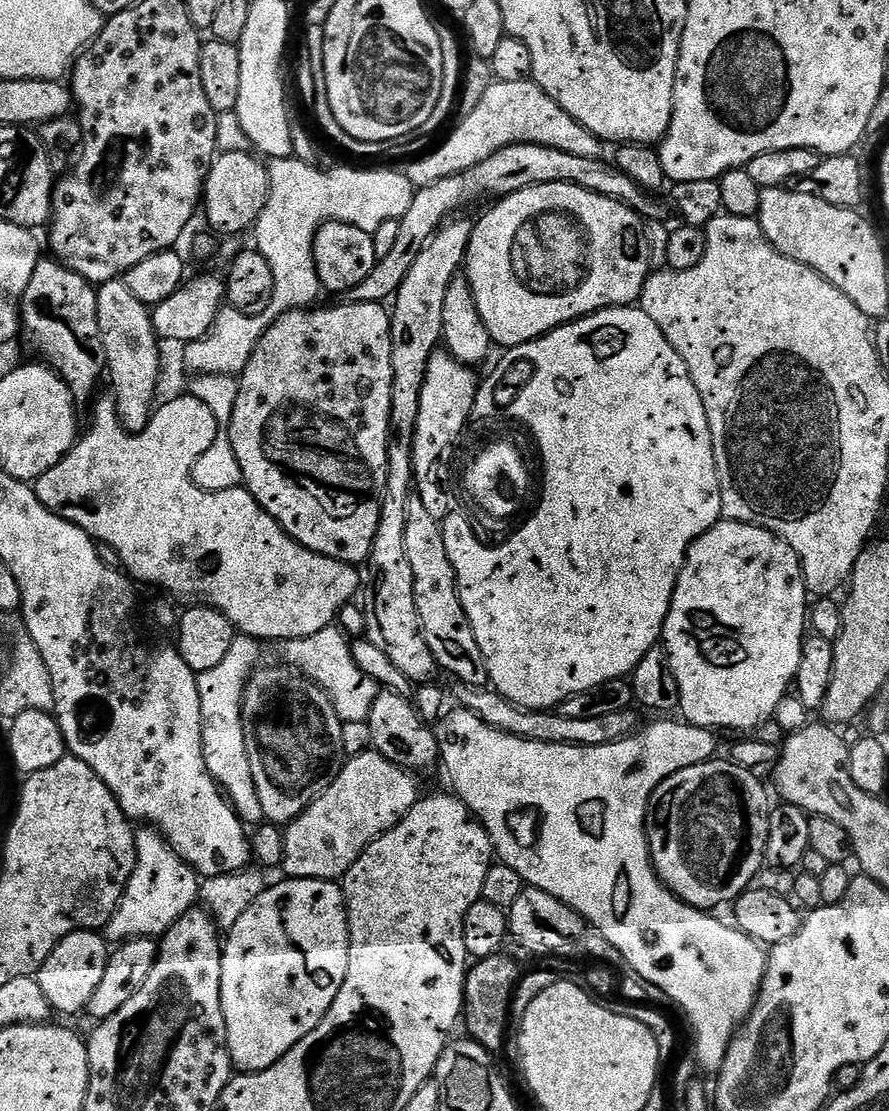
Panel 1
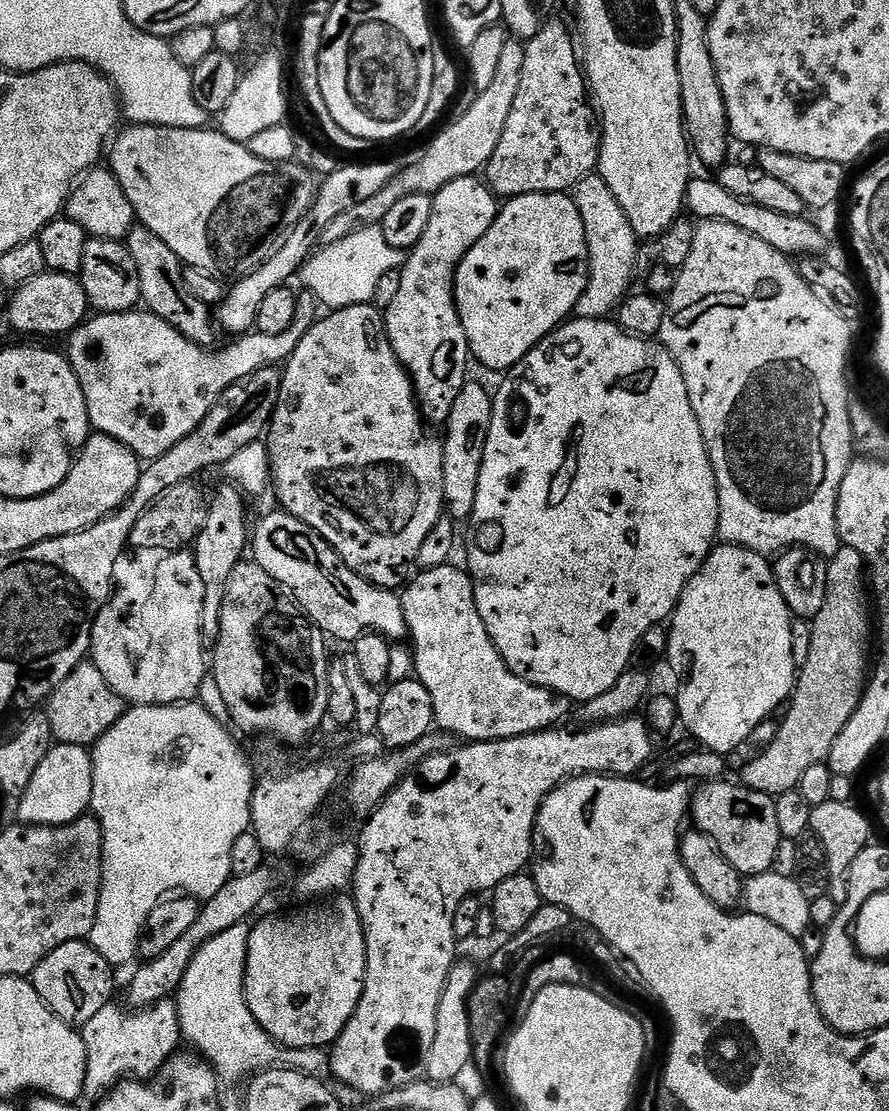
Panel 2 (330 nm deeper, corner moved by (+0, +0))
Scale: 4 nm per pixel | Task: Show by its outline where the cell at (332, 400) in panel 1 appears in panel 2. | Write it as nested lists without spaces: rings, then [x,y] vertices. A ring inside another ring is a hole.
[[[359,304],[349,308],[337,308],[329,311],[328,316],[321,315],[316,325],[298,342],[298,350],[283,365],[280,377],[280,393],[276,399],[276,409],[266,429],[266,443],[272,467],[271,487],[276,492],[276,500],[281,509],[294,518],[306,522],[316,535],[321,536],[344,560],[350,570],[354,570],[362,578],[379,588],[399,589],[409,579],[413,571],[418,550],[422,550],[422,542],[430,530],[442,519],[445,511],[444,491],[442,490],[442,450],[443,439],[439,435],[427,436],[424,433],[426,421],[420,414],[420,405],[416,402],[416,392],[412,388],[412,379],[408,371],[401,366],[394,350],[390,346],[390,338],[386,334],[384,317],[381,309],[375,304]]]

